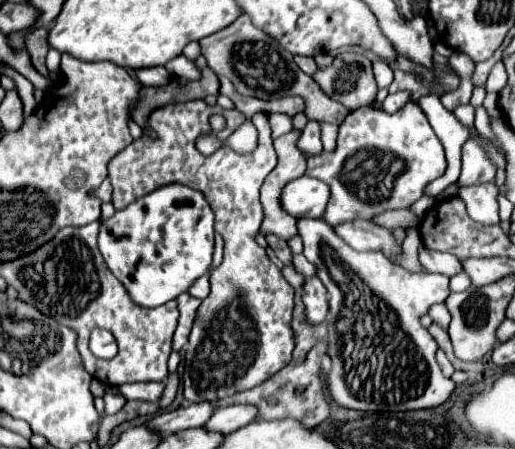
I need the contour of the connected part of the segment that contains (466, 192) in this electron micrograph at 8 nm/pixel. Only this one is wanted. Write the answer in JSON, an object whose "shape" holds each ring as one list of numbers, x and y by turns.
{"shape":[[495,184,483,186,465,186,459,190,459,198,465,202,465,208,471,218,481,224,499,224,497,214,497,188]]}

